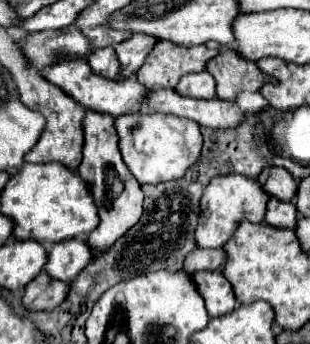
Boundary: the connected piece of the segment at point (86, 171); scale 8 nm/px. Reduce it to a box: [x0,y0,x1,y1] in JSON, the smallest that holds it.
[78,110,144,250]

